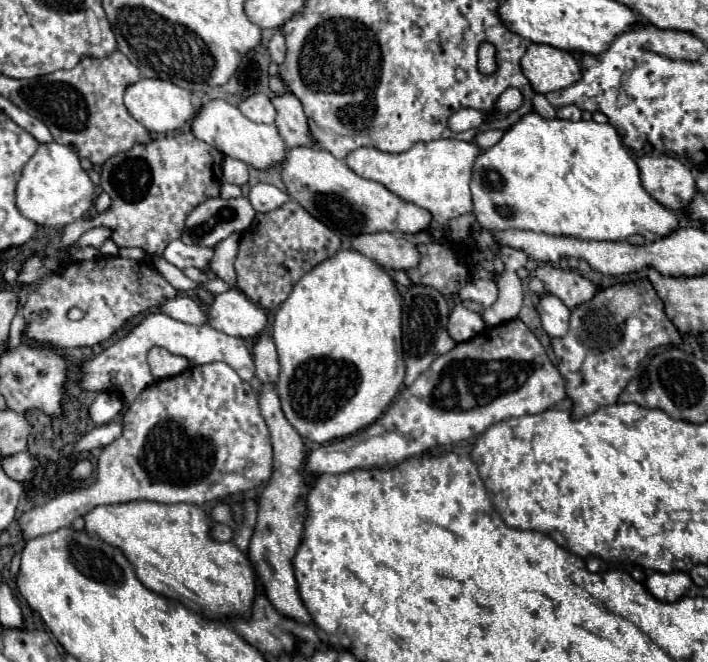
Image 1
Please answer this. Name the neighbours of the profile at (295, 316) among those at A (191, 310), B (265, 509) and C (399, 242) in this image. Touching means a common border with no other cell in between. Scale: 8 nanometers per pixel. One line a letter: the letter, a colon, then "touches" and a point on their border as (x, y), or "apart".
A: apart
B: touches (286, 417)
C: touches (368, 257)

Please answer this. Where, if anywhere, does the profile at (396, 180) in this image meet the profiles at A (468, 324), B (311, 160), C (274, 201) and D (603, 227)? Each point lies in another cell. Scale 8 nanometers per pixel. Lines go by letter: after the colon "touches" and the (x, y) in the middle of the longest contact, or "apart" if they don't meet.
A: apart
B: touches (390, 191)
C: apart
D: touches (472, 171)

